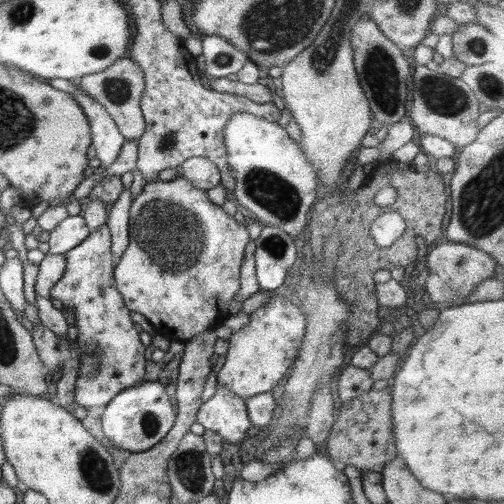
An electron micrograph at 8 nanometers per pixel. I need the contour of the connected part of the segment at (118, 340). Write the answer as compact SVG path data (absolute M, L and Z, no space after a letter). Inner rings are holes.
M107 224L90 232L77 247L63 254L67 267L51 290L51 298L60 300L66 308L75 310L77 340L78 345L84 348L84 356L80 362L80 375L74 397L76 403L86 409L106 407L122 390L136 387L145 378L145 347L138 334L139 327L130 317L130 311L115 287L111 244ZM94 351L100 354L90 356Z

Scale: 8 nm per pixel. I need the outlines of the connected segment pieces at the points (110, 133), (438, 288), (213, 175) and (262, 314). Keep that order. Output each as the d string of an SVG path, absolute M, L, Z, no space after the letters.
M78 86L73 97L89 120L91 144L96 150L96 157L101 160L101 166L109 167L119 155L124 136L116 128L110 113L82 87Z
M448 240L427 252L426 266L429 276L425 286L431 300L456 302L470 296L481 282L492 279L496 262L489 254L482 252L482 249Z
M192 156L179 166L182 178L196 188L206 191L221 182L221 172L216 164L202 156Z
M271 291L269 293L272 299L249 314L250 322L244 328L239 329L238 332L232 332L232 337L228 340L230 346L226 354L226 363L217 375L217 387L224 387L234 392L234 395L244 401L252 396L271 392L280 380L286 378L290 365L298 355L298 348L302 345L302 337L306 329L307 320L299 306L294 305L284 296L275 296Z

